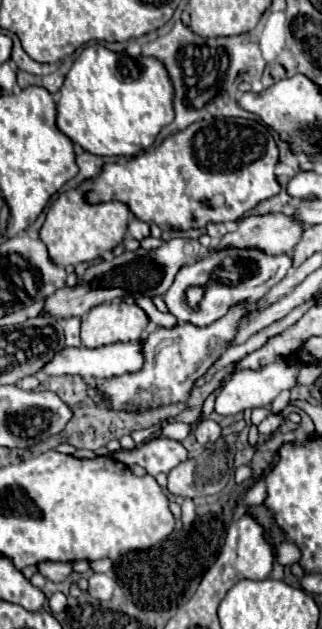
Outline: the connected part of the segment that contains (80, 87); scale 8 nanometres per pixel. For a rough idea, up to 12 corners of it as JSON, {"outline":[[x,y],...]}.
{"outline":[[86,46],[58,128],[98,156],[134,156],[174,120],[152,56]]}

